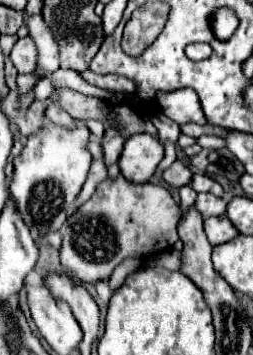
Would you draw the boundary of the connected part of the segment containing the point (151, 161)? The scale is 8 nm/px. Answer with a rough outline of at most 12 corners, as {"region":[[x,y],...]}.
{"region":[[139,133],[125,141],[119,157],[127,181],[147,183],[163,145]]}

